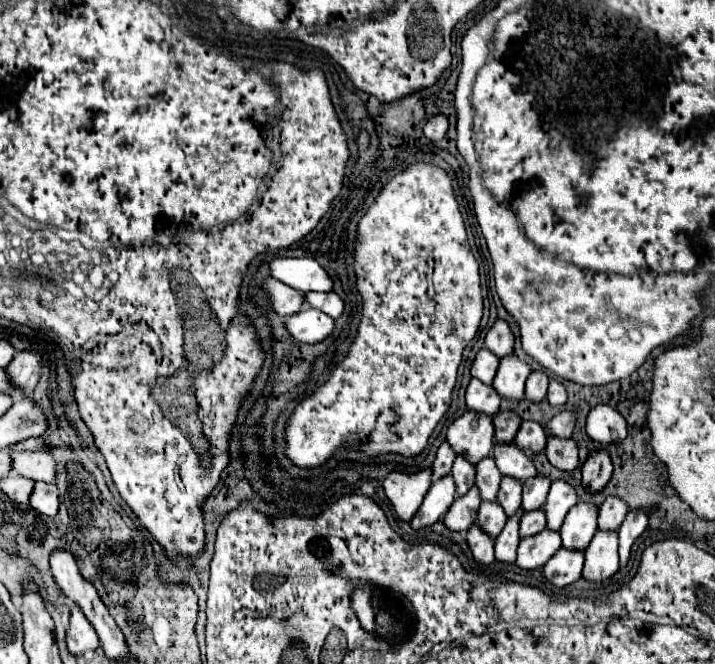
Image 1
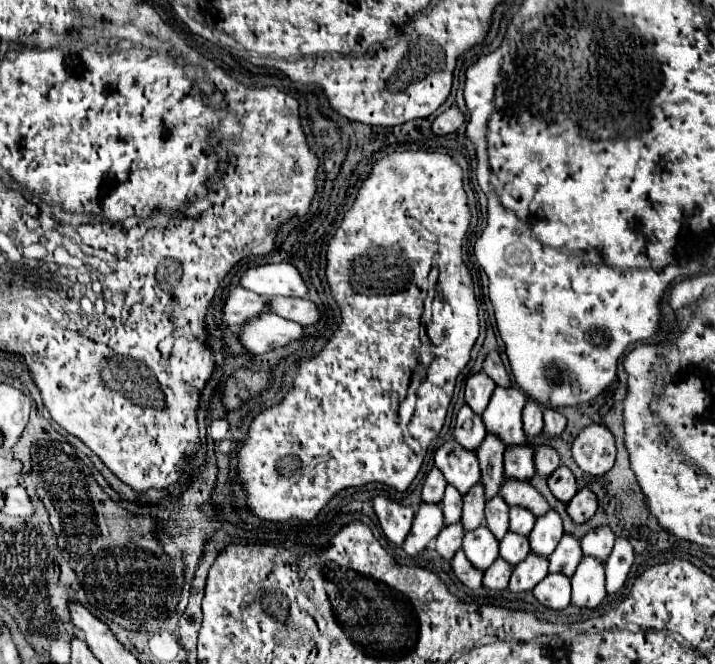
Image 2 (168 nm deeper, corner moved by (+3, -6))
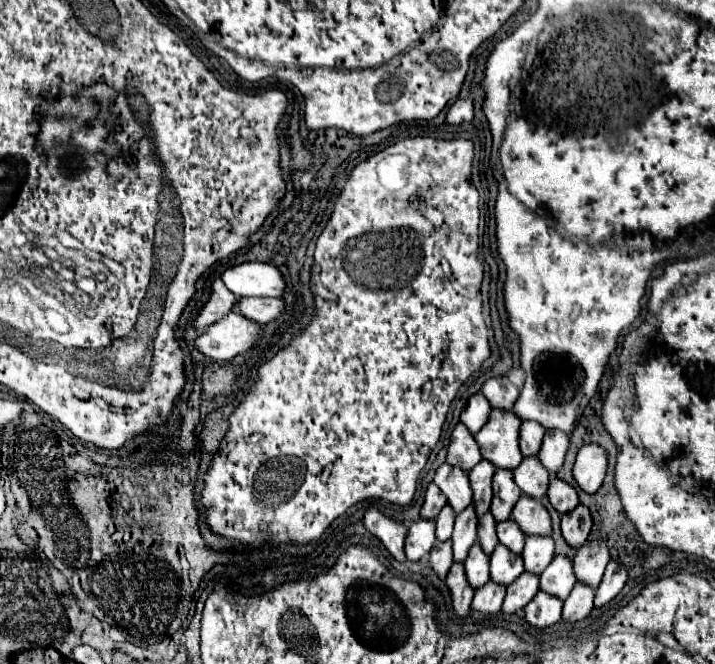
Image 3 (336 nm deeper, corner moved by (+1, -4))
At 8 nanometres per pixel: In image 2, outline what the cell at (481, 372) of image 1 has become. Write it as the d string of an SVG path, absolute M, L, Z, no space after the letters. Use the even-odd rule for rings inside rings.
M481 371L473 377L467 379L465 385L465 403L477 413L481 415L489 403L489 397L495 389L495 383L491 383L491 379L487 379L487 375Z

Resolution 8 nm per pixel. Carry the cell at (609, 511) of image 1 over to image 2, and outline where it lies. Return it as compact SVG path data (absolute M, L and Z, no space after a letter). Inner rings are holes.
M597 527L591 529L583 539L581 539L581 551L583 557L595 557L599 561L607 561L611 549L615 543L615 535L611 535L611 531L607 531L607 527Z

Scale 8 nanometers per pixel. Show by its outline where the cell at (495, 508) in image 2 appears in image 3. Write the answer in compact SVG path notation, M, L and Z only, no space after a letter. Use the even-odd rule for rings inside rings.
M487 511L481 519L479 519L479 529L477 529L477 537L479 537L479 543L483 547L485 553L493 553L493 549L497 547L497 521L493 517L491 511Z

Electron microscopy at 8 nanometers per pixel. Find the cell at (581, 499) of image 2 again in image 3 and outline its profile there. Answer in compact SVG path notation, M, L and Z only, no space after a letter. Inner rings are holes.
M581 503L573 511L569 511L561 517L561 531L571 547L581 547L587 541L591 525L593 525L591 511L589 511L589 507L585 507Z

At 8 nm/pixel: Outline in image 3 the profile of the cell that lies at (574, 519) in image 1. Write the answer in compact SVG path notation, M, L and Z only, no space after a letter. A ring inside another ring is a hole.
M555 555L555 559L549 563L549 567L541 573L539 589L543 589L545 593L551 593L555 597L567 599L575 581L577 579L573 577L573 561L565 555Z

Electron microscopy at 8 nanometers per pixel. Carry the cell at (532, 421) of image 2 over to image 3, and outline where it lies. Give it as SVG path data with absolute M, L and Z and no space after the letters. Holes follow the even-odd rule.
M525 421L525 423L521 425L519 443L521 443L521 451L523 451L523 455L539 453L543 433L545 433L545 429L543 429L541 425L537 425L537 421Z

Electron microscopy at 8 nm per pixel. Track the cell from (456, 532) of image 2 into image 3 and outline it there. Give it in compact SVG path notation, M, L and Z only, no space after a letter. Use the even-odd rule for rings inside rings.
M439 541L433 549L431 549L431 559L429 559L429 565L435 569L435 573L445 579L451 565L453 565L453 543L451 541Z

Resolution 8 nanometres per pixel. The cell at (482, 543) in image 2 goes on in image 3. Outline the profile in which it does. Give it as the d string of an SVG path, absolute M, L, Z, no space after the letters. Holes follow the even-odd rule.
M477 543L469 549L469 555L465 559L465 573L467 573L467 579L473 585L473 589L477 589L489 581L489 557L485 557L485 553L481 553L481 545L477 545Z

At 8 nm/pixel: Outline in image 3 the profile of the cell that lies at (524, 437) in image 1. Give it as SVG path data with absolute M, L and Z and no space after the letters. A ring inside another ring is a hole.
M497 469L493 477L493 501L491 501L491 509L497 521L503 521L505 517L511 515L511 509L517 503L519 495L521 489L517 489L517 483L513 481L513 471Z

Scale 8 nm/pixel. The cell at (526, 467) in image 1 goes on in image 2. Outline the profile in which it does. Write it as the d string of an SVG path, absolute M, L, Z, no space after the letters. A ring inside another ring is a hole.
M503 483L499 495L509 507L517 505L531 511L535 517L541 517L549 511L549 503L531 483Z

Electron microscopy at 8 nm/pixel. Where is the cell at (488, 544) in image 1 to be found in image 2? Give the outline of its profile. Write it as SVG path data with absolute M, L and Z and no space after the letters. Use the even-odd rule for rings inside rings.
M459 549L451 561L451 567L453 567L453 573L455 577L469 589L477 589L481 585L481 579L483 579L483 573L481 571L475 571L475 567L471 567L471 563L467 563L467 557L463 555L463 551Z

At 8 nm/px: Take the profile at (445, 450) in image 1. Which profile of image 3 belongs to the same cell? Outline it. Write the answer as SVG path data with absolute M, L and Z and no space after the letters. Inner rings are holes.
M429 483L427 493L425 493L425 503L423 503L423 507L421 507L421 515L423 515L425 519L435 519L445 503L447 503L447 501L445 501L443 493L435 487L435 483Z

